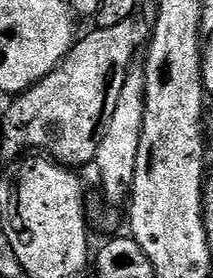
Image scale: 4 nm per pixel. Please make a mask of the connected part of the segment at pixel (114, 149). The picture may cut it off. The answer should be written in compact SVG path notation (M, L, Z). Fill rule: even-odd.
M134 66L126 73L124 90L120 90L116 110L112 113L112 122L108 122L108 130L100 142L100 150L98 151L96 169L98 168L98 176L102 179L100 192L107 201L125 201L127 199L130 183L136 170L136 154L140 150L145 105L146 74L141 67Z

